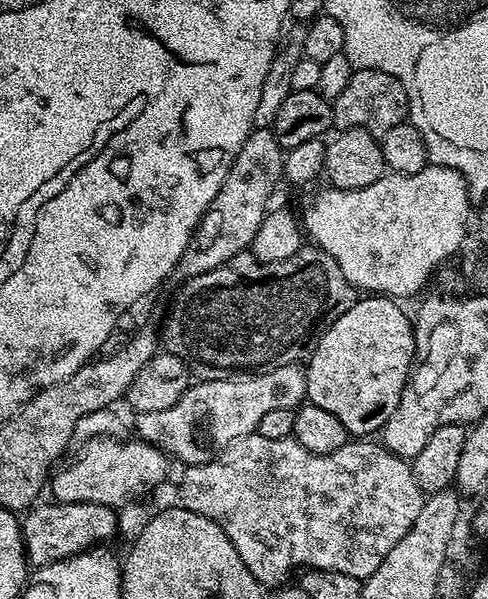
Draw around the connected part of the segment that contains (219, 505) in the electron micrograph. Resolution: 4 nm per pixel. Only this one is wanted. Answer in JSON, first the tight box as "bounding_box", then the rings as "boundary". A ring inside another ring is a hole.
{"bounding_box":[178,434,425,582],"boundary":[[[252,434],[233,442],[228,448],[224,448],[219,455],[214,456],[212,460],[206,460],[203,464],[193,464],[184,467],[182,469],[183,477],[179,480],[178,503],[184,508],[193,510],[193,514],[201,514],[205,518],[217,522],[217,526],[221,526],[221,530],[225,530],[229,542],[233,542],[233,550],[237,550],[237,554],[241,554],[241,562],[245,562],[245,566],[249,566],[249,574],[253,574],[253,578],[262,581],[265,576],[263,573],[264,540],[267,543],[268,550],[271,552],[277,551],[279,544],[283,547],[283,552],[287,555],[287,568],[291,572],[296,571],[295,573],[298,573],[300,570],[310,570],[312,568],[333,570],[337,574],[349,574],[362,582],[373,574],[373,570],[377,570],[377,566],[381,566],[381,562],[385,562],[385,554],[389,554],[389,550],[393,550],[393,546],[397,546],[397,542],[401,542],[401,538],[405,538],[405,534],[409,534],[413,522],[417,522],[417,514],[421,514],[421,506],[425,499],[425,493],[417,486],[417,478],[413,478],[413,470],[410,463],[404,457],[393,455],[387,448],[383,447],[382,443],[375,442],[375,444],[370,444],[371,442],[367,438],[355,438],[345,446],[341,446],[341,450],[333,450],[333,454],[322,456],[305,450],[305,446],[298,444],[294,438],[286,440],[281,438],[261,438],[257,434]],[[263,492],[265,495],[271,496],[264,504]],[[263,524],[268,528],[268,532],[264,536]]]}

